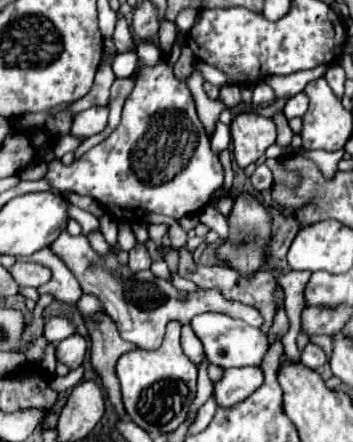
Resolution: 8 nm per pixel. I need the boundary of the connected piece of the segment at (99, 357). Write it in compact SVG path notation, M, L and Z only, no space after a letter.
M95 315L91 319L85 319L85 325L87 325L91 341L93 341L91 365L101 381L101 387L105 389L105 395L107 395L109 403L113 405L113 409L117 411L119 419L129 421L129 415L123 407L121 387L119 387L117 373L115 373L115 365L117 365L119 357L123 353L131 351L135 345L131 345L119 337L117 325L107 315Z

